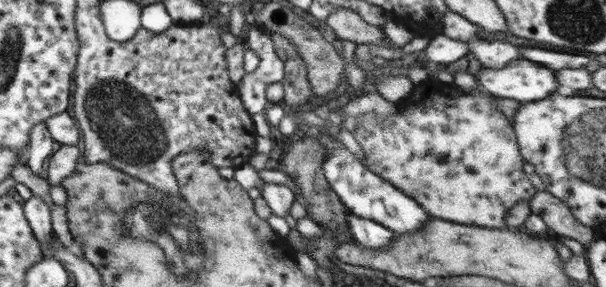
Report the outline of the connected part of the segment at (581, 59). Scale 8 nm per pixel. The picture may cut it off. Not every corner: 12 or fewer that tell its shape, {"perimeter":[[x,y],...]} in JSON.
{"perimeter":[[518,47],[522,57],[548,69],[580,69],[587,54]]}

